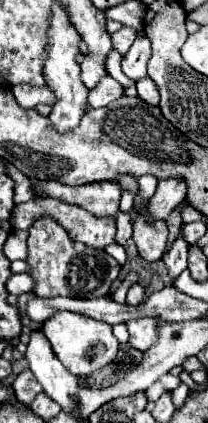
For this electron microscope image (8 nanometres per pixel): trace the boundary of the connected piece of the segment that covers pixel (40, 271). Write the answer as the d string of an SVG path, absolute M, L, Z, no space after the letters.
M40 218L28 236L28 274L38 282L34 292L42 298L102 298L110 292L112 282L120 274L120 264L104 250L70 240L66 230L52 218Z

